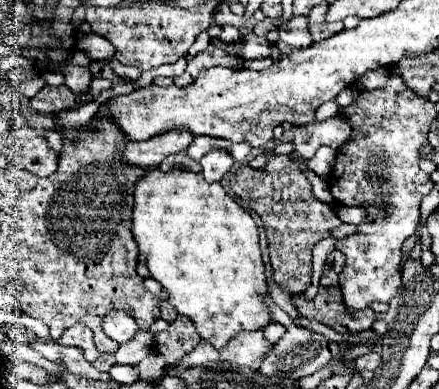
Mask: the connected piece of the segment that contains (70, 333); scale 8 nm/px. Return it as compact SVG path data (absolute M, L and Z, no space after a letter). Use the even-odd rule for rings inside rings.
M76 323L66 329L57 343L64 346L74 346L84 351L85 359L92 363L100 353L96 350L92 331L82 323Z

